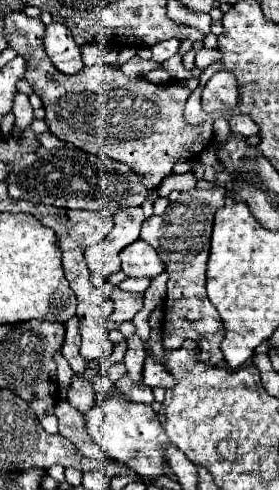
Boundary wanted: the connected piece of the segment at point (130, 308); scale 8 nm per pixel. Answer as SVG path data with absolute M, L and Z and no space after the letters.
M111 287L105 291L115 301L115 311L107 321L107 329L117 329L123 321L131 321L137 311L143 309L143 293L127 293L119 287Z

